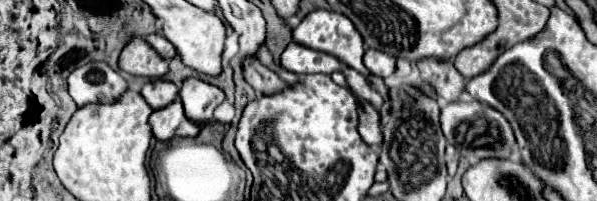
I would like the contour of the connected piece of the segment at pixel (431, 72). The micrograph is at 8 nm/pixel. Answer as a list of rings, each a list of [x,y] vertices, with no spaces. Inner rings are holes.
[[[419,60],[417,68],[425,84],[433,84],[433,92],[441,102],[457,102],[465,94],[465,78],[455,70],[451,62],[443,60]]]

